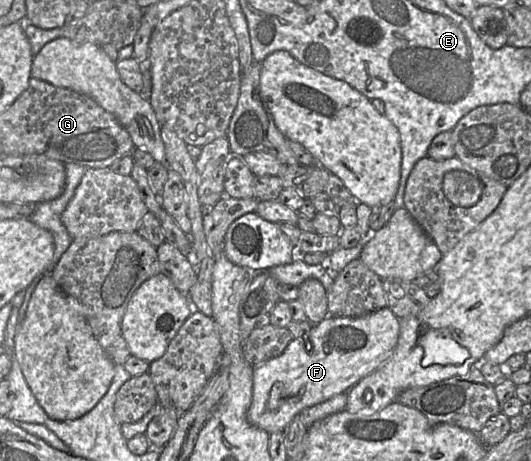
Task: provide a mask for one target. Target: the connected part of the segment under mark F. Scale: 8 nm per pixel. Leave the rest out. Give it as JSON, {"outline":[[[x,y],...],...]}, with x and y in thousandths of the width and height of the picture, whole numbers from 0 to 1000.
{"outline":[[[723,666],[680,688],[620,683],[584,720],[550,735],[535,764],[476,798],[475,870],[465,911],[507,941],[535,933],[574,885],[653,850],[740,768],[753,725],[753,692]]]}

